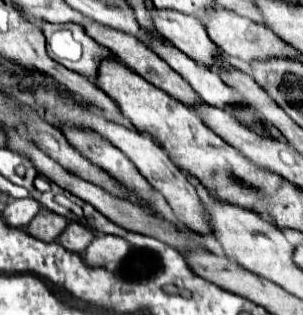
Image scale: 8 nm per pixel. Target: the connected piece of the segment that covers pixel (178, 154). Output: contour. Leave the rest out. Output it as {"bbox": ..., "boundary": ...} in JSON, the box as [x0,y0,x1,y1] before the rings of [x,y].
{"bbox":[98,61,260,201],"boundary":[[[110,61],[110,65],[102,65],[102,81],[98,81],[98,87],[104,89],[122,109],[122,115],[142,133],[150,133],[164,149],[168,151],[170,159],[190,175],[198,177],[208,189],[218,189],[220,197],[232,201],[238,195],[238,187],[232,183],[232,177],[238,179],[260,179],[260,173],[252,163],[248,163],[236,149],[232,149],[226,141],[222,141],[216,133],[212,133],[202,119],[188,109],[188,105],[182,105],[178,99],[170,97],[162,89],[148,83],[144,77],[128,69],[126,65],[118,65]]]}

